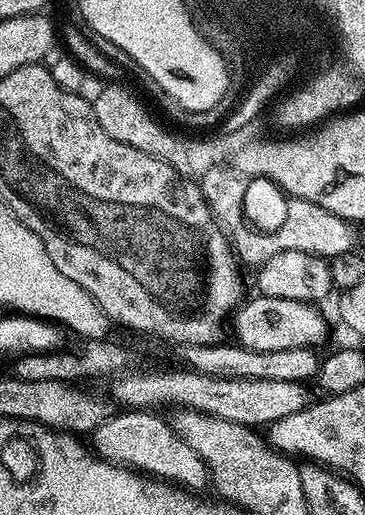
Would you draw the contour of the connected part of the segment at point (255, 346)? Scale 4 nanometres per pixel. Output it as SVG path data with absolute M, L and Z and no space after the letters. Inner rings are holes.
M256 295L255 300L248 299L240 303L233 313L235 336L238 347L248 352L273 352L275 350L293 350L294 348L318 349L318 344L327 340L327 320L318 312L315 304L296 304L294 300L274 300L268 296Z

